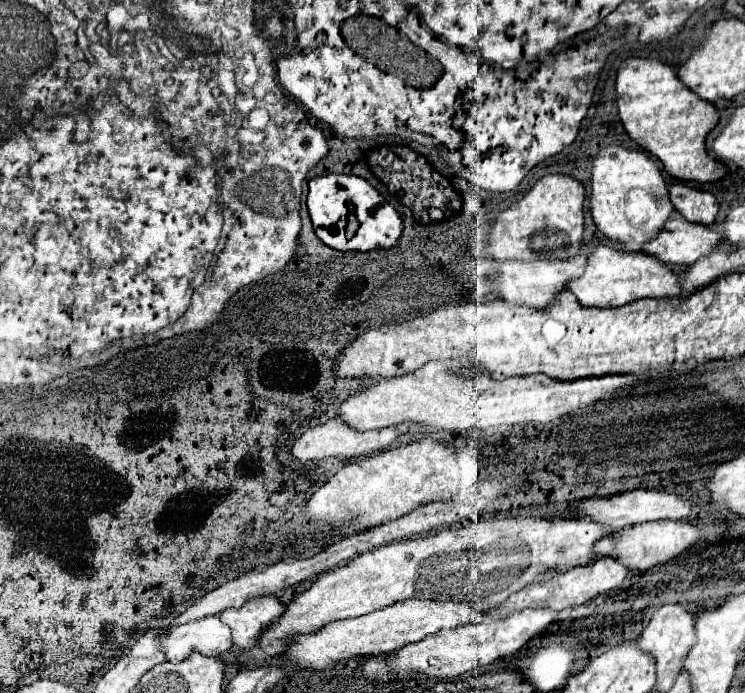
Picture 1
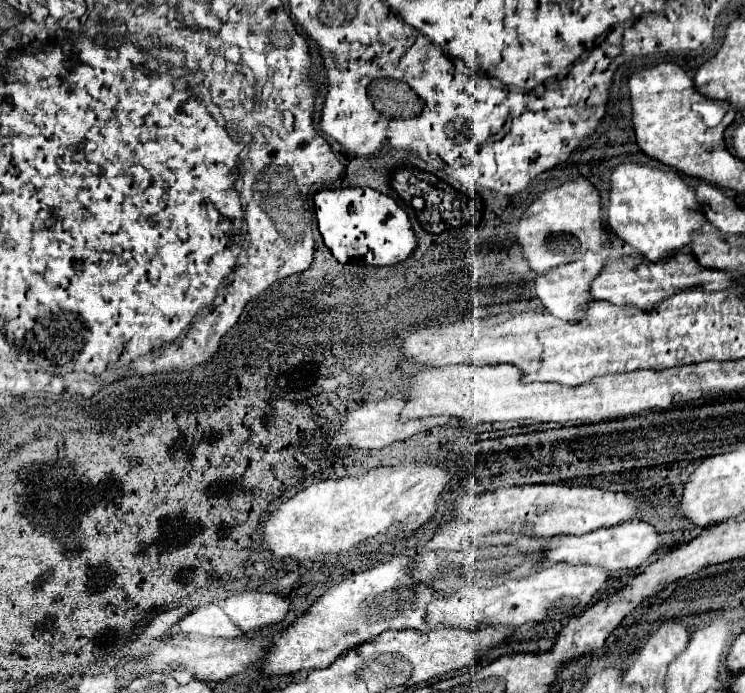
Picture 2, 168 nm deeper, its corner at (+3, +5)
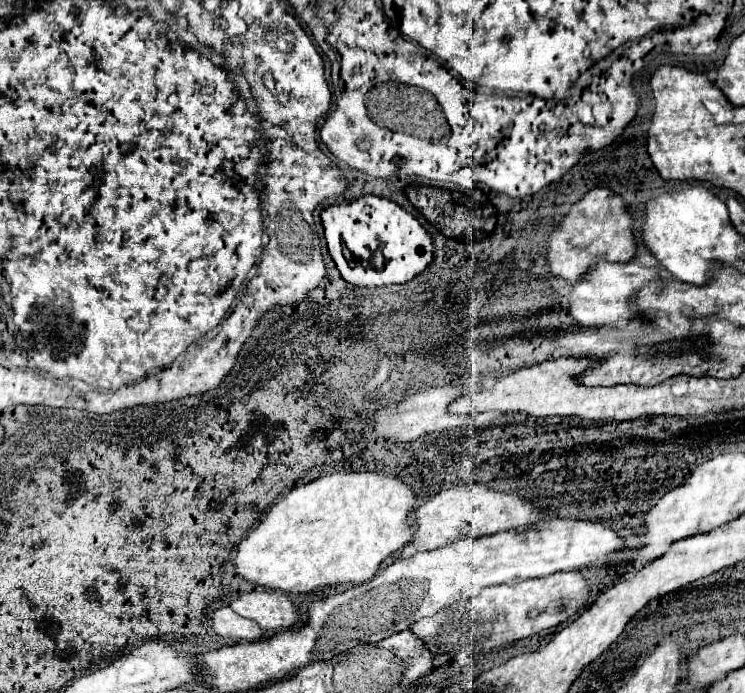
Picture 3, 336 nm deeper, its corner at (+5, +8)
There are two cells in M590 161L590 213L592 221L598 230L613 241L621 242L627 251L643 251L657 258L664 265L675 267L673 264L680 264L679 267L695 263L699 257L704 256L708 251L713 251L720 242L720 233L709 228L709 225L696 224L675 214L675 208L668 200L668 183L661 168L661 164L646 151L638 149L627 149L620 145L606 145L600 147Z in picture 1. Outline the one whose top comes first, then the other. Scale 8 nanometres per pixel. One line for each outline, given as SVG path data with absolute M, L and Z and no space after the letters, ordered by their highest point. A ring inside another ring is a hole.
M606 145L600 147L590 161L590 213L592 221L598 230L613 241L621 242L627 251L640 251L643 243L663 229L667 219L675 214L675 208L668 200L668 183L661 168L661 164L646 151L638 149L627 149L620 145Z
M674 214L660 232L643 243L640 251L657 258L664 265L675 267L673 264L680 264L682 267L713 251L718 242L720 233L709 225L696 224Z

